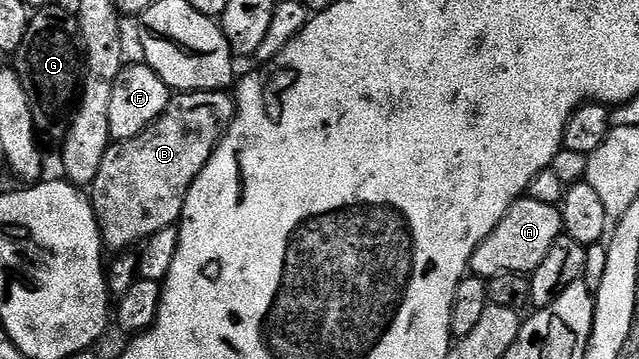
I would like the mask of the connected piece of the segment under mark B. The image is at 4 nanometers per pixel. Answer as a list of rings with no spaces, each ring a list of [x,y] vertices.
[[[217,91],[215,93],[176,93],[169,100],[166,111],[160,118],[154,122],[146,131],[142,131],[134,139],[129,141],[117,141],[109,144],[106,155],[102,159],[102,167],[98,167],[98,175],[93,179],[90,186],[90,200],[92,202],[92,210],[96,216],[96,222],[100,228],[100,239],[104,242],[104,248],[108,251],[128,251],[141,241],[147,242],[153,238],[156,233],[160,233],[164,229],[169,229],[179,222],[180,216],[184,213],[184,196],[190,191],[190,187],[194,183],[194,179],[198,179],[198,175],[206,167],[206,163],[212,158],[212,153],[220,145],[220,140],[227,133],[232,121],[236,117],[235,100],[227,92]]]

